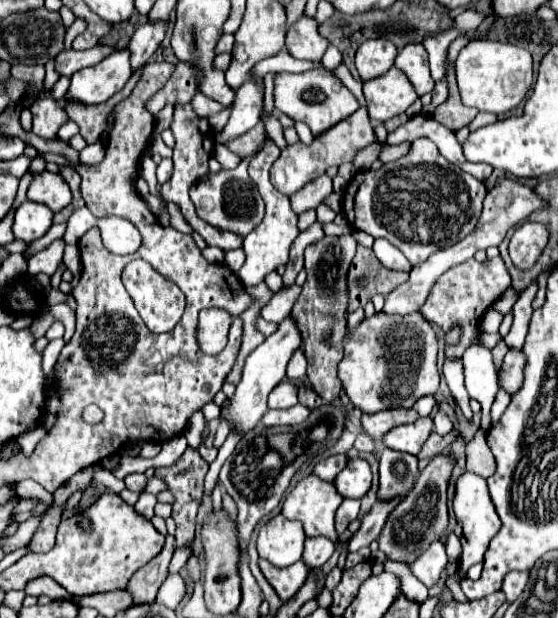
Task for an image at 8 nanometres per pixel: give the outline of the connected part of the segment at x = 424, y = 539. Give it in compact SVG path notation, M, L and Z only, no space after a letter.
M449 453L433 457L427 467L421 471L415 487L411 493L391 511L387 517L387 523L379 535L379 549L393 561L413 563L423 551L429 549L429 545L437 539L441 539L449 525L449 513L447 513L447 483L455 469L455 457Z

